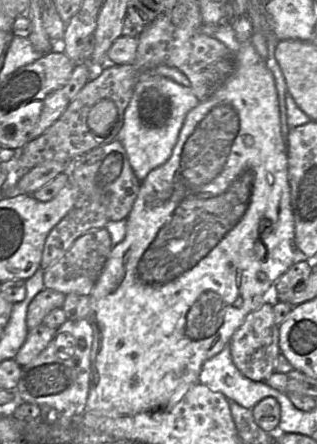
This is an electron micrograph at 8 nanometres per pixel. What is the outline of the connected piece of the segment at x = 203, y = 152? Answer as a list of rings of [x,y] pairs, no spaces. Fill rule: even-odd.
[[[246,41],[241,44],[241,47],[236,54],[235,70],[232,75],[207,100],[200,102],[187,114],[183,126],[180,130],[178,140],[172,150],[169,159],[163,165],[150,171],[146,178],[141,181],[138,195],[134,201],[130,213],[126,218],[126,233],[124,239],[112,246],[104,267],[94,287],[92,288],[92,291],[89,295],[89,313],[86,317],[92,327],[93,341],[90,352],[90,386],[85,411],[106,412],[106,415],[110,417],[118,417],[120,415],[134,415],[142,412],[152,412],[155,410],[164,409],[168,404],[171,404],[177,398],[178,393],[186,392],[186,390],[192,384],[199,382],[199,374],[203,363],[219,353],[227,344],[229,344],[233,333],[242,325],[245,317],[264,303],[263,295],[266,290],[294,264],[294,255],[297,249],[298,248],[296,247],[295,243],[294,218],[290,200],[290,185],[288,182],[287,146],[286,142],[283,140],[281,132],[280,107],[275,80],[273,73],[266,66],[265,59],[259,55],[251,41]]]

